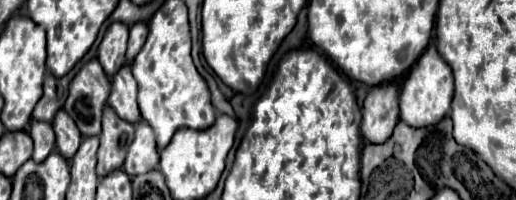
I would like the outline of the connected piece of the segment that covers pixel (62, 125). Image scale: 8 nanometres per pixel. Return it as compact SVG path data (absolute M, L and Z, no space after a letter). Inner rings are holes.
M65 109L57 111L57 115L53 119L53 129L55 129L55 135L57 135L57 151L65 159L71 159L75 155L75 151L79 149L83 135L79 133L75 121L71 121L71 117L67 117Z

